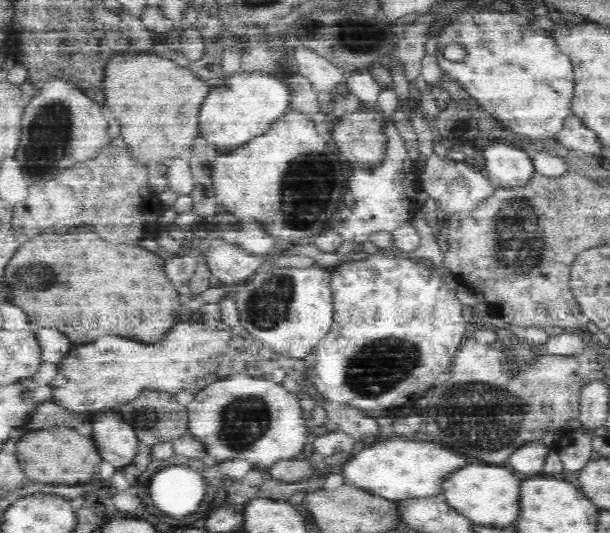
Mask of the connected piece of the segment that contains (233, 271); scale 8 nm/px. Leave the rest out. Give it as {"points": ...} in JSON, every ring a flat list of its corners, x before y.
{"points":[[224,241,212,242,205,256,211,273,221,281,223,288,243,283,263,261,261,256,246,253]]}

